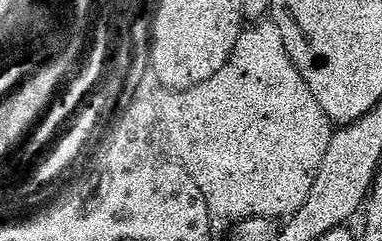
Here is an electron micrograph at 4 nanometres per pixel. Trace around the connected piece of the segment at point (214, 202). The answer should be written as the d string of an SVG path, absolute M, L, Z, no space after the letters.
M264 20L244 29L225 64L225 68L221 68L221 72L217 72L217 76L197 84L192 90L176 90L168 93L166 97L164 102L158 103L161 133L170 153L171 150L175 153L176 159L174 158L174 161L185 172L189 172L189 176L193 176L197 188L201 188L201 196L205 196L205 204L209 204L211 213L216 219L233 218L232 220L240 220L265 217L286 220L298 212L301 204L305 204L305 200L309 200L309 192L313 189L313 180L317 180L317 172L321 172L321 160L325 160L325 152L329 152L333 123L327 119L325 112L321 112L321 104L317 104L317 96L313 96L313 92L309 92L309 84L305 84L305 76L301 76L301 72L297 72L289 52L285 52L285 40L281 40L281 32L274 22Z

